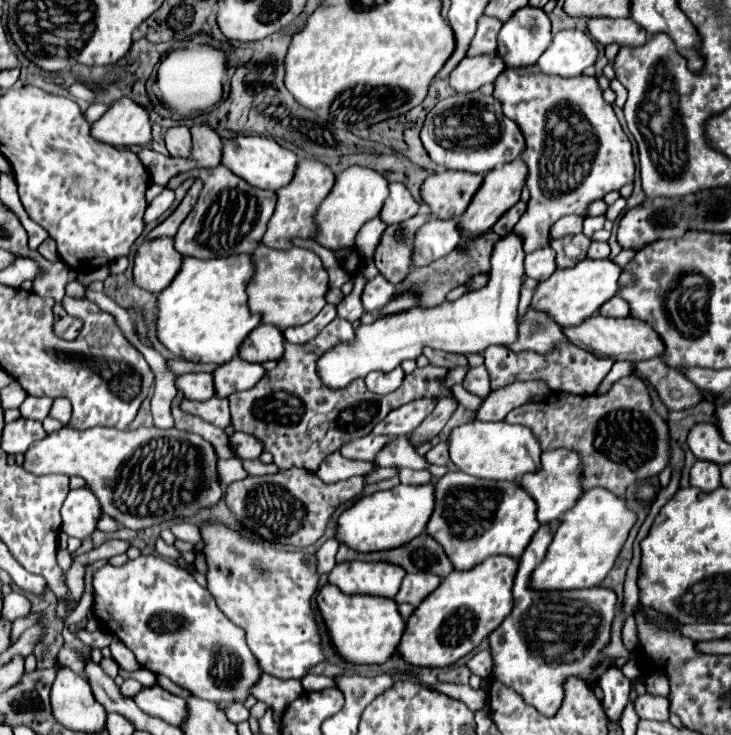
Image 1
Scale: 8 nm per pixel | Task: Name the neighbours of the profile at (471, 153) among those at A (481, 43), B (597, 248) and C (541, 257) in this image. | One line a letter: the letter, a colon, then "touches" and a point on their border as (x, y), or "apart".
A: apart
B: apart
C: apart

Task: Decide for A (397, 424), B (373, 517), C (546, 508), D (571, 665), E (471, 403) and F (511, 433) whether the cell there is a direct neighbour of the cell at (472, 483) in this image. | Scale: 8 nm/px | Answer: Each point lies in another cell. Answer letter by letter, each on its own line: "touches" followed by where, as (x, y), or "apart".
A: apart
B: touches (432, 508)
C: touches (532, 499)
D: touches (528, 543)
E: apart
F: touches (483, 478)

